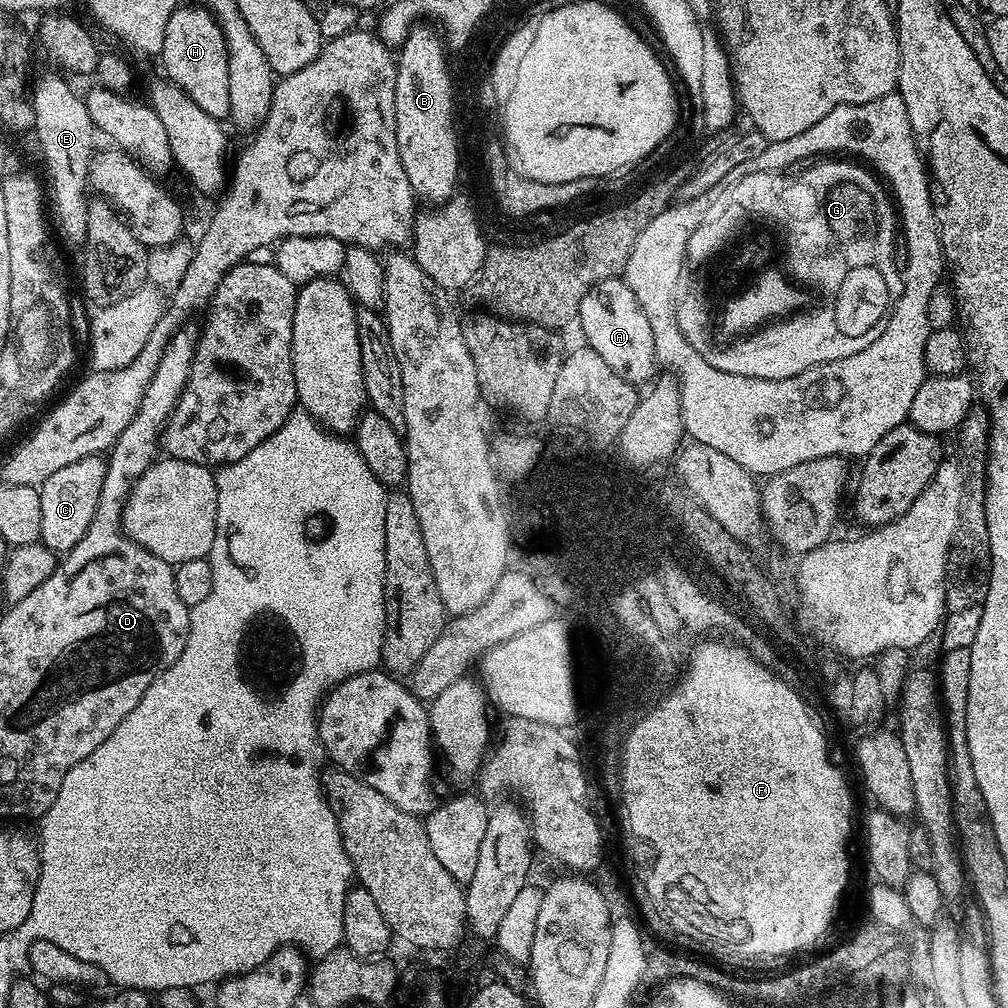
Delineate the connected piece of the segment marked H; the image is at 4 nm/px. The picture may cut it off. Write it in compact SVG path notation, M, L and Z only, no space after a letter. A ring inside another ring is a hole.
M188 4L172 11L170 22L166 22L166 38L162 38L158 60L164 63L163 75L178 85L190 102L206 110L210 118L224 122L231 117L228 51L220 23L207 8Z

